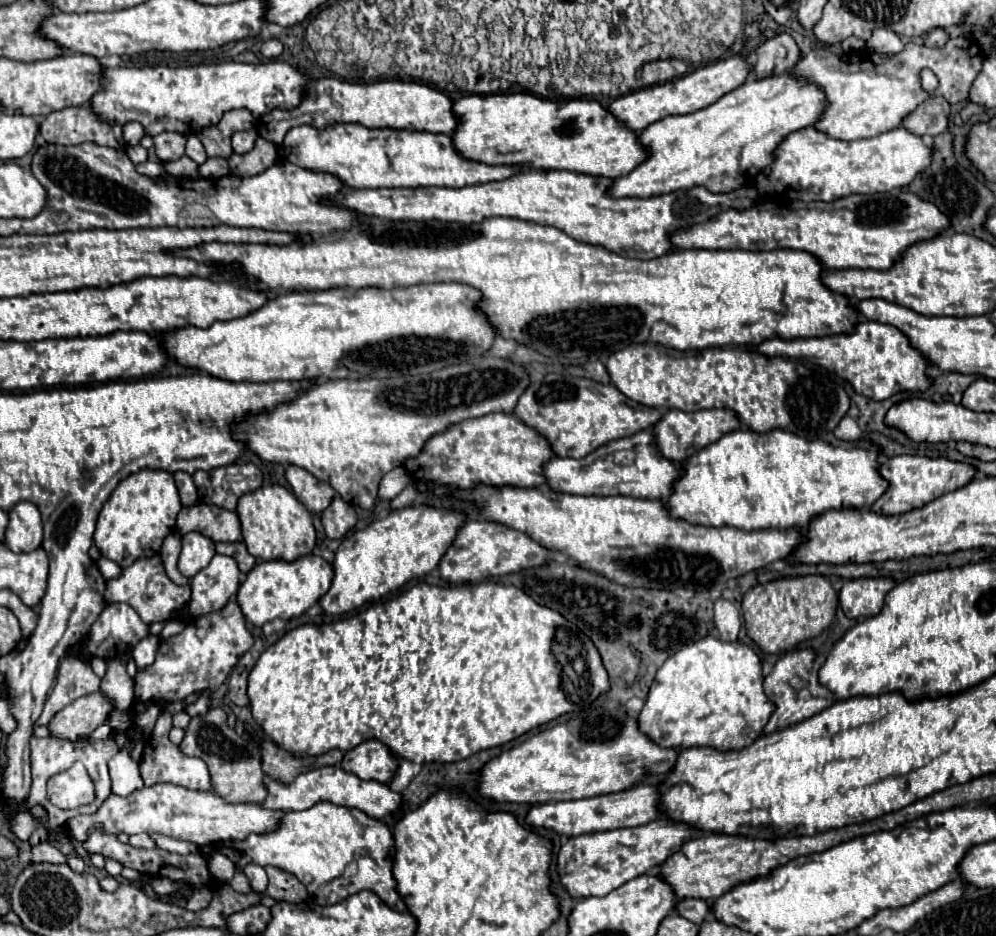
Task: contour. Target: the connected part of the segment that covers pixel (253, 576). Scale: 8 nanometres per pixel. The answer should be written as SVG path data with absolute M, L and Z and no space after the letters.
M307 555L297 561L261 561L247 573L245 581L237 591L237 601L249 623L261 627L267 621L283 619L289 621L299 617L309 607L313 607L323 593L331 587L331 563L317 555Z

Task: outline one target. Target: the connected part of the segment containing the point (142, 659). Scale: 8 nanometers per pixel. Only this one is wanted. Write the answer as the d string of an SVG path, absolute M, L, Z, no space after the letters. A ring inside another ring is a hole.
M143 639L133 647L133 659L135 659L135 665L137 665L139 671L143 671L149 665L153 665L157 649L159 649L159 643L161 643L159 639Z

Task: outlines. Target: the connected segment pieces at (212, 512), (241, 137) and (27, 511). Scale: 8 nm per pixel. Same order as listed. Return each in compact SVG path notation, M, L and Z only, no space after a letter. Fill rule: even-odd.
M191 505L183 507L177 517L177 531L181 535L197 531L217 541L243 541L241 523L235 511L219 509L217 505Z
M249 129L249 131L241 131L241 133L235 133L233 135L233 151L239 153L239 155L245 155L253 149L255 145L255 139L259 135L255 133L255 129Z
M19 503L9 511L5 545L15 553L29 553L41 547L43 525L39 509L31 503Z

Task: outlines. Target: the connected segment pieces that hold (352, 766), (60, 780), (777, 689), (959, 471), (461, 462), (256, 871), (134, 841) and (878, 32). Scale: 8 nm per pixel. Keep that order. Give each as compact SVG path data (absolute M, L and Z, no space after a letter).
M373 739L347 751L341 767L349 773L355 773L363 781L373 779L379 783L391 783L399 767L399 759L389 751L387 745Z
M83 763L71 765L71 769L57 773L47 781L47 795L59 809L77 809L95 799L95 785Z
M811 649L785 653L775 663L775 669L765 677L765 683L763 683L767 697L777 705L775 713L771 715L771 719L769 719L767 727L765 727L765 733L795 725L795 723L799 723L799 721L803 721L807 717L813 717L815 713L827 709L827 707L831 707L835 703L837 697L827 687L823 687L819 683L815 663L817 663L817 653L811 651Z
M899 455L889 459L887 463L881 465L881 475L889 481L889 489L873 503L871 511L881 513L881 515L899 515L899 513L907 513L911 509L923 507L929 501L951 493L955 489L965 487L967 483L973 481L977 469L969 463L961 463L961 461L951 461L947 457L919 457L919 455Z
M489 413L477 419L461 421L441 435L427 441L425 451L405 463L413 479L433 481L451 489L471 489L471 485L519 485L539 487L547 483L543 465L555 459L551 443L529 425L523 425L519 417L507 413Z
M249 863L249 865L245 865L241 871L251 879L253 891L257 891L257 893L265 893L269 879L267 879L267 873L265 873L265 869L263 869L261 865L251 865L251 863Z
M135 833L135 837L129 837L129 845L137 847L137 849L149 849L149 847L153 847L151 837L147 833Z
M875 29L875 33L867 41L867 49L873 53L899 53L903 49L903 43L897 33L889 29Z

